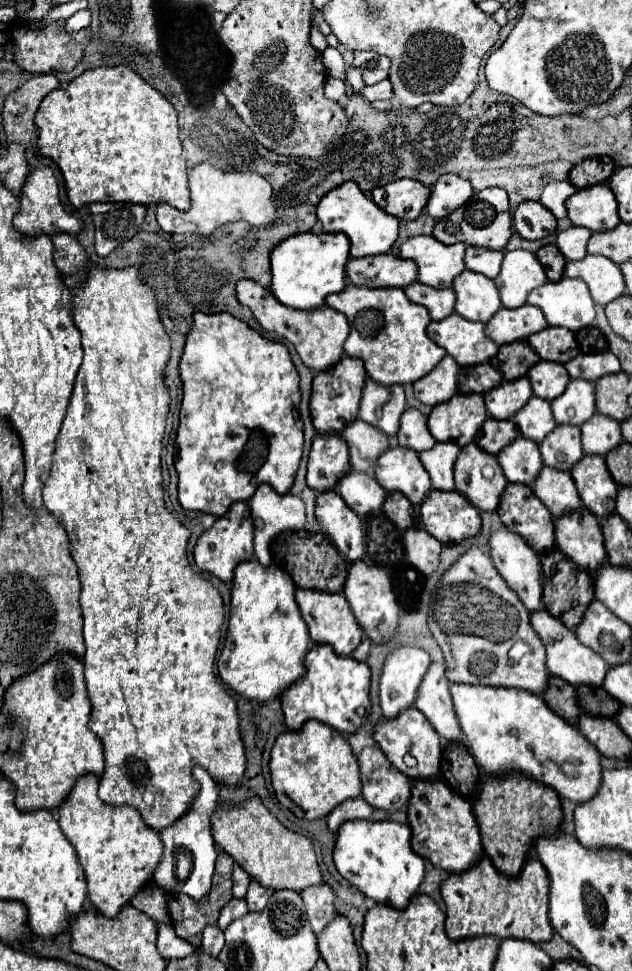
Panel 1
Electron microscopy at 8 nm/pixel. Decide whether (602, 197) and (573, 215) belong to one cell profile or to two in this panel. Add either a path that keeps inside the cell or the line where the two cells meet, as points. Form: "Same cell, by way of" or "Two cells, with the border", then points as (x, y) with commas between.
Same cell, by way of (588, 212)

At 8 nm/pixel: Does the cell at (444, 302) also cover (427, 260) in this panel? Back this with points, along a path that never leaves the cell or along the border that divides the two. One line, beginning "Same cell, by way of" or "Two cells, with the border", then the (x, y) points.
Two cells, with the border (417, 280), (420, 281), (420, 283), (423, 283), (425, 286), (433, 287), (436, 289), (452, 288)

